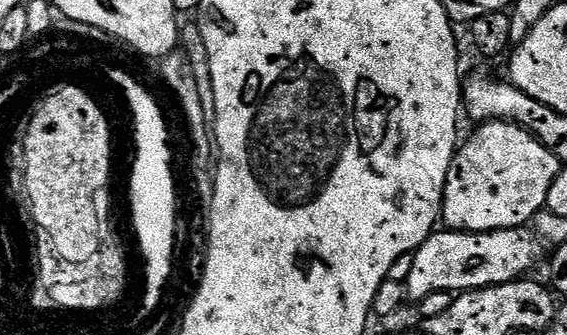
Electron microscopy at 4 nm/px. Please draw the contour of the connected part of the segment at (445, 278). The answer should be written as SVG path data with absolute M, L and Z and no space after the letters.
M523 228L496 232L436 230L414 251L413 268L405 283L406 299L418 302L438 292L458 294L516 281L534 264L539 254L536 243L536 237Z

